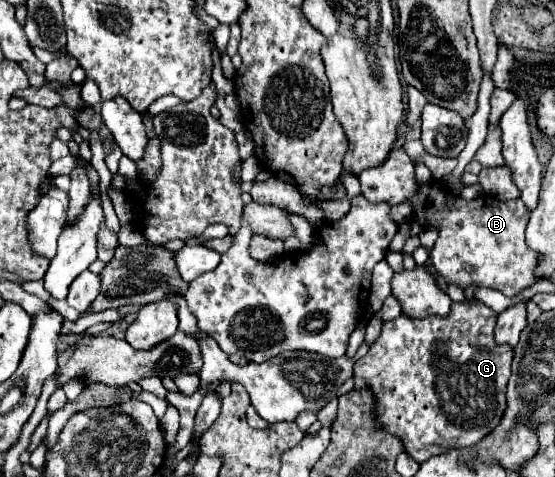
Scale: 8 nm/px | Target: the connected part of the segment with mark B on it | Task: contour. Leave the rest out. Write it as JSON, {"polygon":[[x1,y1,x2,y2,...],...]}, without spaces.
{"polygon":[[402,146,390,152,384,166,366,170,358,176,366,200,372,204,386,202,390,206,408,202,412,206,412,222,422,228,438,230,432,260,436,272,448,284,456,284,462,290,468,286,492,288,500,290,504,296,516,296,536,282,534,268,538,264,538,254,532,252,524,240,528,210,520,198,508,202,486,194,480,194,474,200,464,200,462,196,452,198,444,182,430,180,426,184,416,184,414,178,414,164]]}

